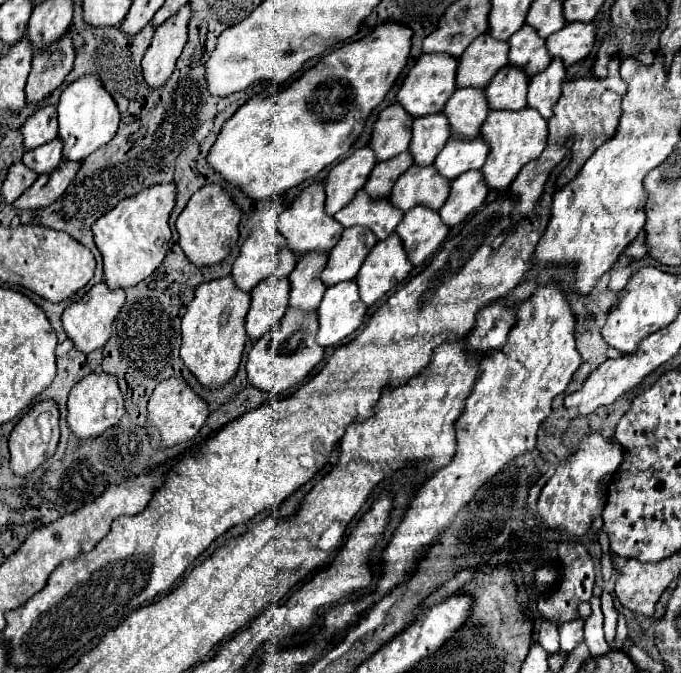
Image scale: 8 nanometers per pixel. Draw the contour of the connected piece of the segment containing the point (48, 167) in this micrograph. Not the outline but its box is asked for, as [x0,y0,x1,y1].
[23,139,63,175]

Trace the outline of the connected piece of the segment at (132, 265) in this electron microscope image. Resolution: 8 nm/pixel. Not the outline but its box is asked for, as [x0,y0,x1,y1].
[93,185,175,291]

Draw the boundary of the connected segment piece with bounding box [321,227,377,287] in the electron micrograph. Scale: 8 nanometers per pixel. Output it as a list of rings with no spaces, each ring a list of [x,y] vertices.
[[[349,227],[343,231],[339,243],[329,251],[329,261],[321,271],[321,281],[331,287],[341,281],[355,279],[361,263],[375,247],[377,239],[365,227]]]

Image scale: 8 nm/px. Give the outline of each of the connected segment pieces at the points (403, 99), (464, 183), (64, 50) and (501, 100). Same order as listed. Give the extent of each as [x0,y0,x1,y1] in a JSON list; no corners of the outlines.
[[395,53,457,119],[439,171,487,227],[25,35,75,105],[485,65,529,111]]

